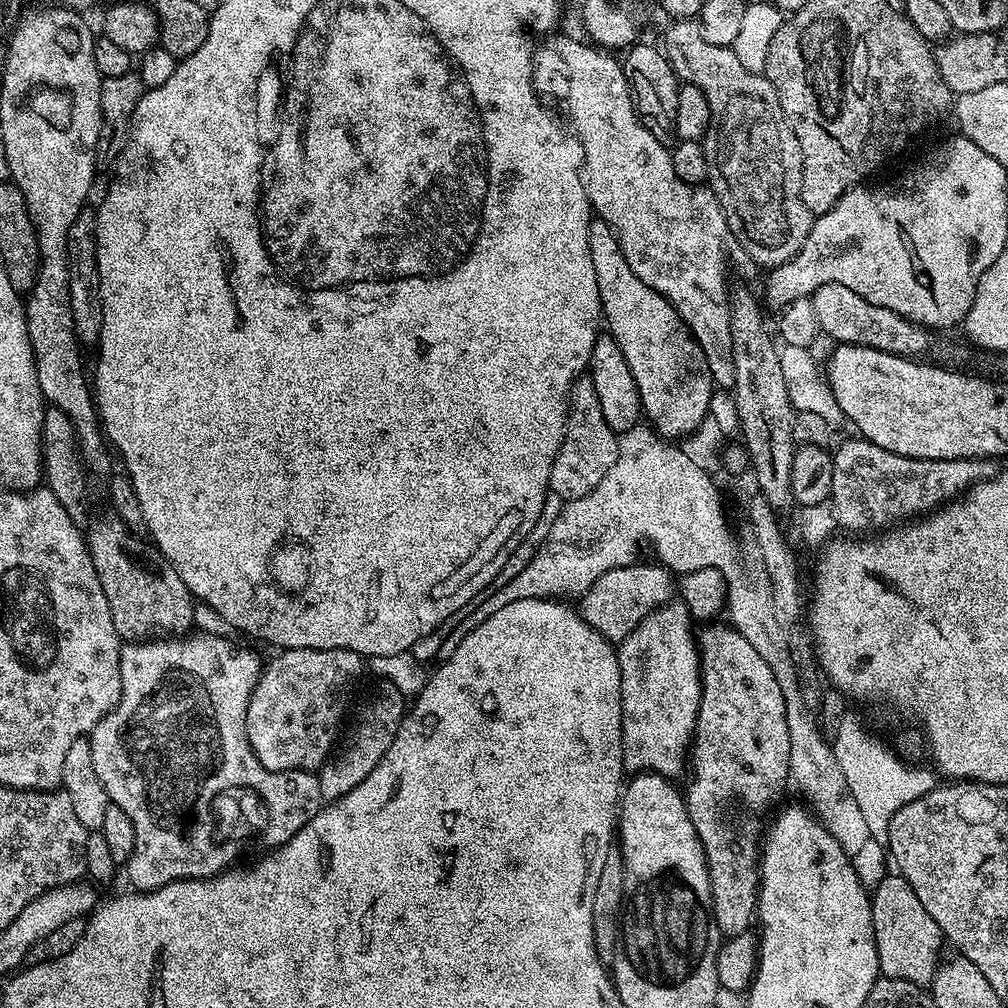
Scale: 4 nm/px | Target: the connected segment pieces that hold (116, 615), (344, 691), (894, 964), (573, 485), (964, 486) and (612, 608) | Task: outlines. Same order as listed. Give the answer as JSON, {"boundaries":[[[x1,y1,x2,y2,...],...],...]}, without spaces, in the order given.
{"boundaries":[[[107,515,101,520,92,520,87,525,89,528,86,528,86,543,90,558,94,562,94,570,98,570,98,582,102,582,102,594,106,594,106,602,110,602,110,618,114,618,116,633,126,642,138,642,148,637,175,638,187,633,193,627,191,624,194,597,186,582,182,582,178,570,174,570,171,562,151,543,143,544,141,537,131,532,116,515]],[[285,648,275,654,277,656,269,664,267,661,263,665,258,682,250,694,250,702,246,706,246,738,250,742,252,753,267,772,289,772,295,768,319,769,333,751,336,731,348,708,348,695,364,676,365,657,359,656,354,650,341,648]],[[899,874,884,876,882,882,871,889,870,899,880,976,921,986,931,985,941,959,940,947,945,947,946,941,938,922,926,914,926,906,922,906,918,894,914,894,910,882,906,882,906,878]],[[581,374,572,384,568,423,564,425,564,440,550,470,549,489,557,492,565,502,582,498,606,478,606,470,614,466,614,458,618,458,617,433,606,426,602,406,598,406,598,394,594,394,592,377]],[[855,439,842,441,840,449,831,453,830,507,835,523,840,523,848,534,872,534,923,517,940,505,963,497,972,485,981,480,991,480,998,471,997,461,992,458,911,460,890,450,882,450,882,446,869,440]],[[633,562,621,568,606,570,606,574,602,574,602,578,595,580,579,597,580,617,610,641,624,640,655,608,661,608,673,599,673,573,660,562,656,562,656,565,640,563]]]}

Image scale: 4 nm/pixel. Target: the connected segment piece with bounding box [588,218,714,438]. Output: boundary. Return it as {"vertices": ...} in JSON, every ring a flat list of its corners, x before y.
{"vertices":[[593,219,588,241,606,332,622,346,622,354,626,354,630,374,634,374,634,382,638,382,643,415,658,435,684,438,713,407,712,375,700,343,686,330,683,317,676,313,672,303,662,298,658,290,650,290,650,286,630,270,626,254,622,254,620,242,605,220]]}

